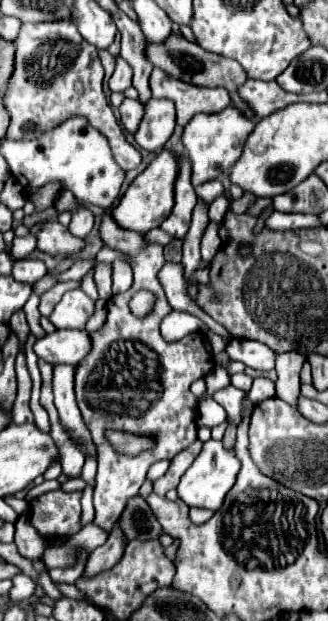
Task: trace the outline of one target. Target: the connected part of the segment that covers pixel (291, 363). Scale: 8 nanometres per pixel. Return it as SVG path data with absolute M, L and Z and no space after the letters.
M280 353L276 357L276 397L286 401L292 407L298 407L298 397L300 397L300 369L302 363L306 361L304 355L300 353Z

